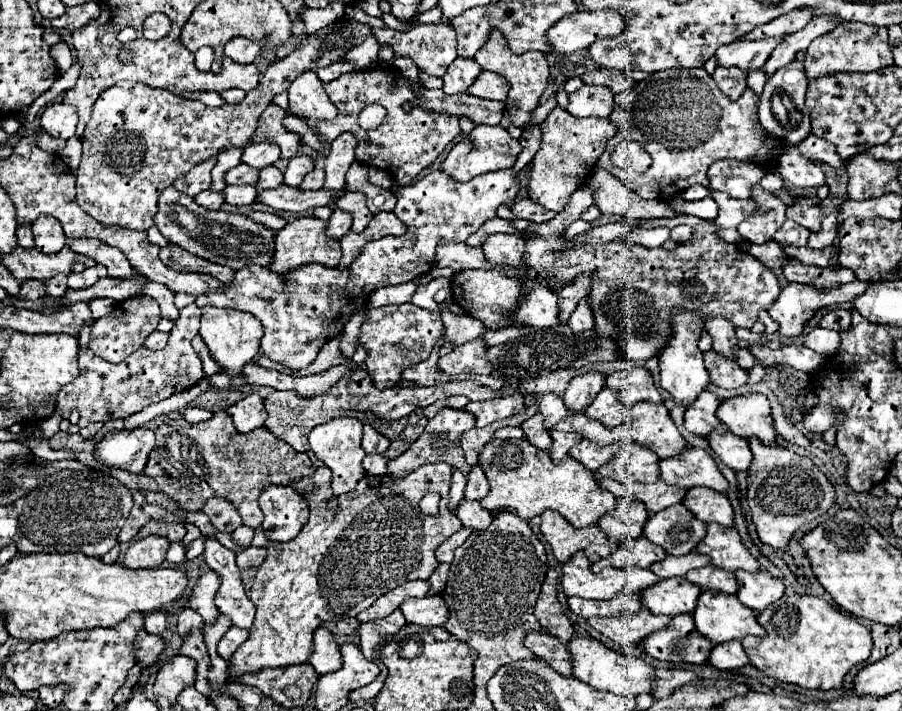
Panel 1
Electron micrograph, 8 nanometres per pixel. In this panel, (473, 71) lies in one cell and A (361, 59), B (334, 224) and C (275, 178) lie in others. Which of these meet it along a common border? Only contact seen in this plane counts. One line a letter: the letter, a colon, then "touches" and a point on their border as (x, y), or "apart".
A: apart
B: apart
C: apart

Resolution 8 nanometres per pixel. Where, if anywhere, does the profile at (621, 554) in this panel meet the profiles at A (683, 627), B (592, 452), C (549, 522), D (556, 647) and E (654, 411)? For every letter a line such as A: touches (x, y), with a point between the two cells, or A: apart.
A: apart
B: apart
C: touches (607, 555)
D: apart
E: apart

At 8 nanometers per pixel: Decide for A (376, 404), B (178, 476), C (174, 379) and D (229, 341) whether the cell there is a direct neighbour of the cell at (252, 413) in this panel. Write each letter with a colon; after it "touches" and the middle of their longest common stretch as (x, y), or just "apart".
A: touches (265, 410)
B: touches (236, 428)
C: apart
D: apart

